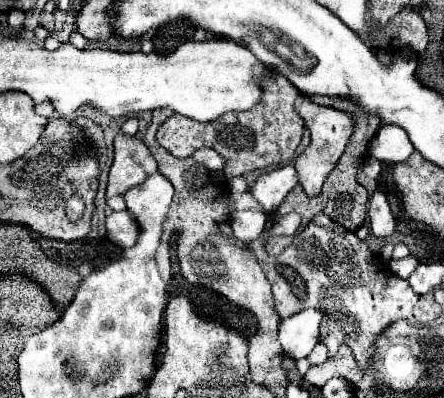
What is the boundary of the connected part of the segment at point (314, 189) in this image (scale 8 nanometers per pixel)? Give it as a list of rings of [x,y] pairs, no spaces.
[[[300,95],[296,99],[296,105],[294,109],[298,111],[298,115],[304,119],[306,127],[310,129],[312,133],[312,141],[310,145],[306,147],[304,153],[298,155],[294,167],[296,167],[296,173],[298,173],[298,181],[300,185],[304,187],[306,195],[318,195],[320,189],[322,189],[322,183],[324,179],[328,177],[328,173],[332,171],[332,167],[336,165],[338,161],[338,147],[346,147],[350,135],[352,135],[352,127],[354,127],[354,121],[348,113],[342,113],[342,111],[336,111],[332,107],[322,107],[322,105],[316,105],[312,103],[308,97]]]

